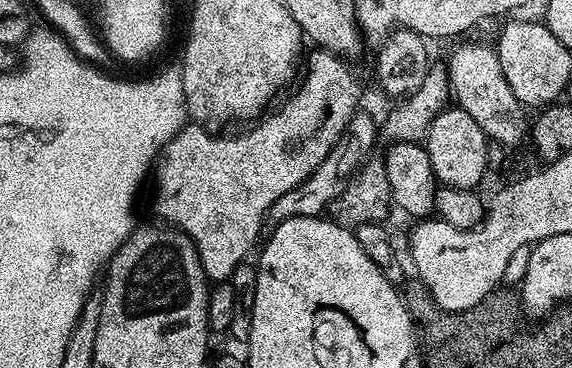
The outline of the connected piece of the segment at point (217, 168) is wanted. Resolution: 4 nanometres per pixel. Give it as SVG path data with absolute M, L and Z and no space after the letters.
M316 49L313 52L309 59L307 56L299 80L300 88L277 111L269 110L259 122L252 125L257 127L250 128L245 135L224 135L228 133L210 133L209 128L203 125L185 125L164 147L155 164L156 211L161 215L159 218L165 224L179 227L188 235L209 280L231 280L236 266L249 258L252 246L253 251L257 246L264 215L266 219L278 197L298 189L298 185L307 181L314 169L326 161L330 149L334 149L336 142L344 138L348 122L361 106L360 79L348 68L351 66L341 56L328 51Z

